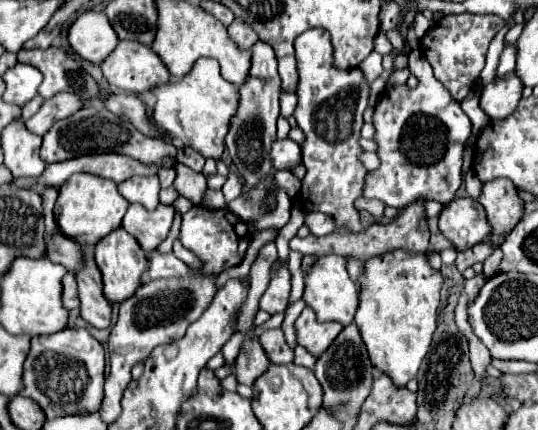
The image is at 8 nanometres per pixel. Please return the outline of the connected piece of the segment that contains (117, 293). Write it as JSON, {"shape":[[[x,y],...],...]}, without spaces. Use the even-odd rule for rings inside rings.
{"shape":[[[116,228],[96,244],[96,264],[102,272],[106,300],[112,302],[112,304],[114,302],[120,304],[138,290],[140,276],[146,270],[148,260],[146,260],[144,250],[140,250],[140,244],[124,228]]]}

